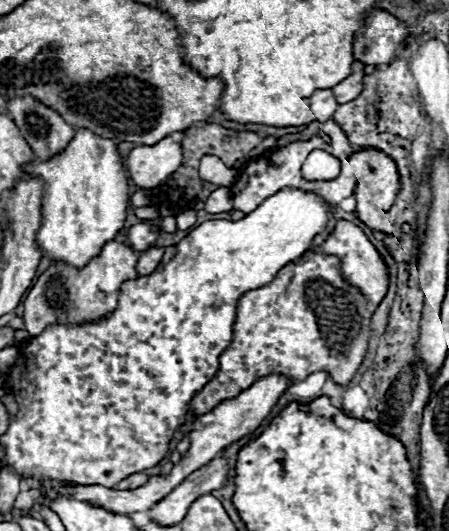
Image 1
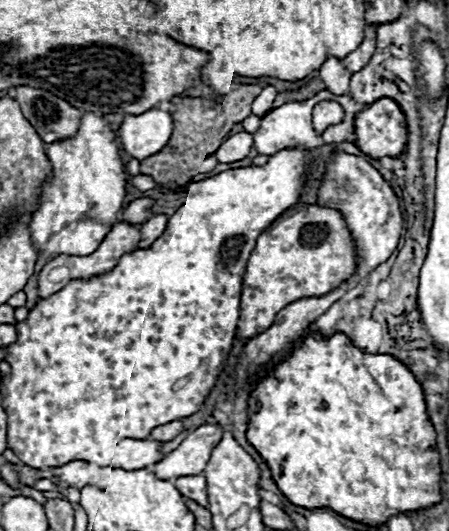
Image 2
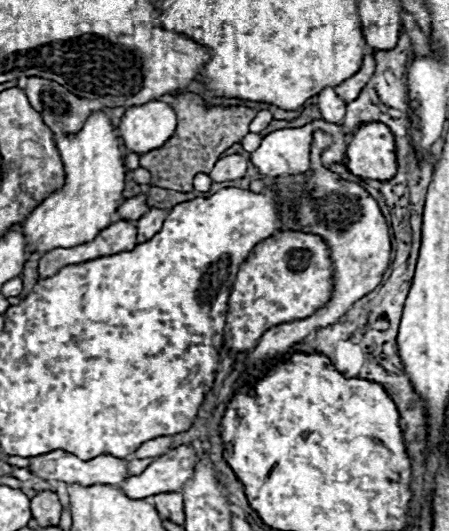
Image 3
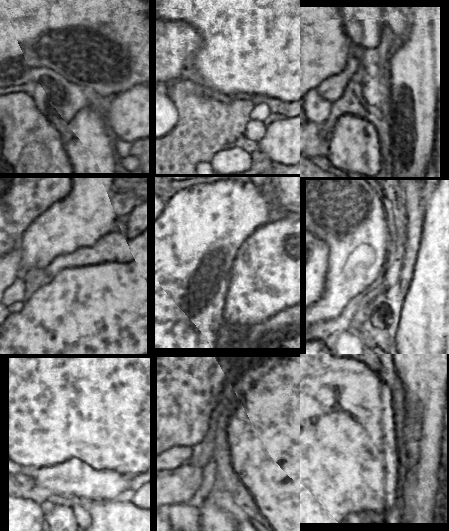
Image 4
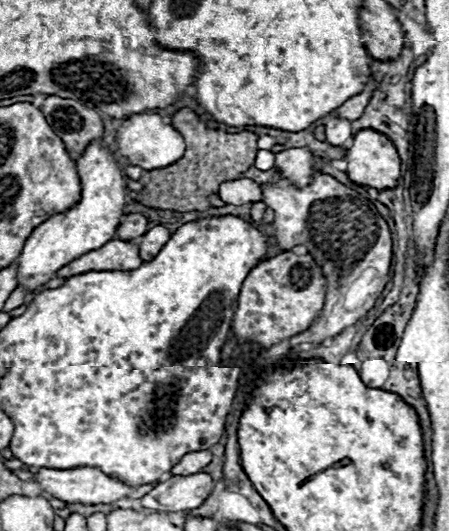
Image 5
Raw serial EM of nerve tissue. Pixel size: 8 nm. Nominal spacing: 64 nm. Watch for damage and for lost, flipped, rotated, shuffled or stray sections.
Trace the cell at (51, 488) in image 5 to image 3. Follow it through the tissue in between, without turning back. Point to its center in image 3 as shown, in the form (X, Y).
(59, 466)

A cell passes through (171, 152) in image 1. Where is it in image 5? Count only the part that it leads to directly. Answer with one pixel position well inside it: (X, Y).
(145, 141)

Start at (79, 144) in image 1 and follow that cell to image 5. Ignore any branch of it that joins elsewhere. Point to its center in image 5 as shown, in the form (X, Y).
(87, 226)

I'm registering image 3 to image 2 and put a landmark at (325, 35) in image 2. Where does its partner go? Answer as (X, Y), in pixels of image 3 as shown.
(325, 60)

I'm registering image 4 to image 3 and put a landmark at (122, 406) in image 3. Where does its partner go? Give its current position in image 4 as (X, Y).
(135, 416)

